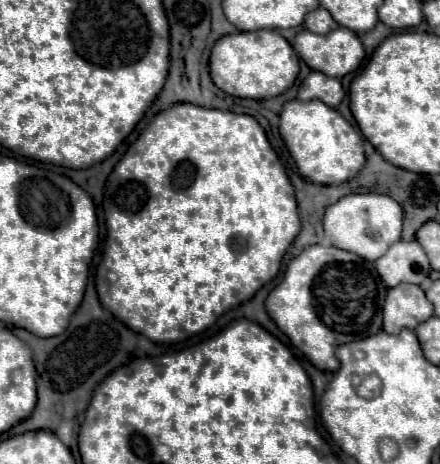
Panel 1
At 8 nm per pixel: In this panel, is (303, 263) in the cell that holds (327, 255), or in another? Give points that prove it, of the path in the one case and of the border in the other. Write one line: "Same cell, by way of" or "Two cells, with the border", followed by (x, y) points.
Same cell, by way of (320, 261)

